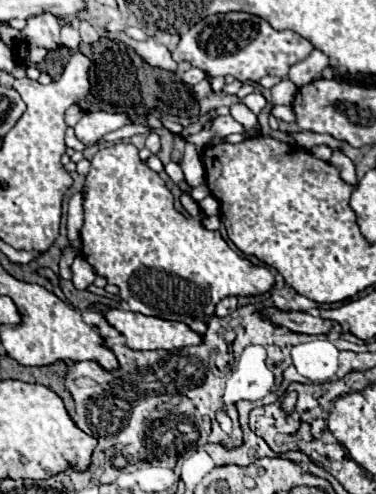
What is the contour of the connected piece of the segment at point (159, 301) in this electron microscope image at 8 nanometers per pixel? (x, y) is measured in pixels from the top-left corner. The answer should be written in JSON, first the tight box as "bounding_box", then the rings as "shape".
{"bounding_box":[80,143,276,321],"shape":[[[114,143],[114,145],[108,145],[108,147],[102,147],[94,159],[92,159],[92,169],[90,173],[86,175],[86,181],[84,181],[84,225],[80,229],[80,253],[84,253],[82,257],[94,267],[94,271],[98,275],[102,275],[110,285],[116,285],[120,289],[120,297],[130,305],[130,311],[136,311],[136,313],[142,313],[142,315],[152,315],[152,317],[160,317],[160,319],[170,319],[170,321],[176,321],[176,317],[184,317],[180,321],[192,321],[192,319],[204,319],[204,317],[210,317],[214,313],[214,307],[220,299],[224,297],[256,297],[256,295],[264,295],[268,293],[276,279],[272,275],[272,271],[268,267],[258,267],[254,263],[250,263],[246,257],[238,257],[236,251],[232,251],[228,247],[228,243],[222,239],[220,231],[208,231],[204,225],[200,225],[202,221],[202,209],[198,207],[198,203],[190,197],[190,195],[184,195],[184,209],[190,213],[190,219],[184,217],[182,213],[178,213],[174,209],[174,199],[172,199],[172,193],[168,191],[168,187],[164,185],[164,181],[160,179],[160,175],[156,171],[152,171],[148,165],[144,165],[138,157],[138,149],[132,145],[132,143]]]}

